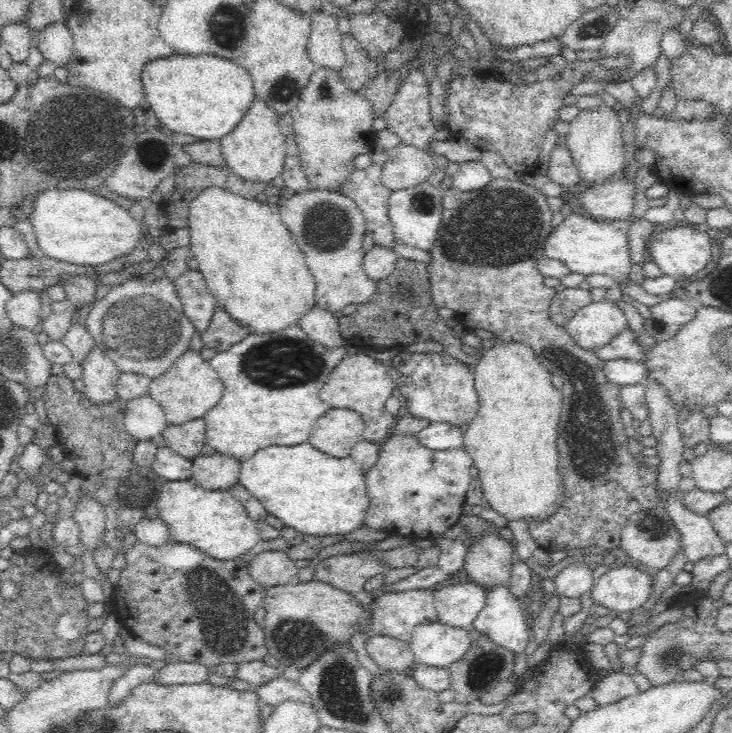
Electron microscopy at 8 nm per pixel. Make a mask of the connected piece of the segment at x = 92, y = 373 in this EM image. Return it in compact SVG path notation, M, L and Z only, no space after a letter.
M94 346L81 366L81 380L84 382L82 393L90 402L104 404L119 397L117 381L120 369L101 348Z

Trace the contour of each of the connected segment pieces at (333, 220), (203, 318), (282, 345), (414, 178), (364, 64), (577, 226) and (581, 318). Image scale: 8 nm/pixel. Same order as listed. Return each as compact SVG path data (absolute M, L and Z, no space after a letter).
M307 189L286 199L279 212L314 277L316 302L320 308L336 313L344 306L362 304L374 296L377 282L372 281L363 269L362 241L367 234L365 217L354 201L336 191Z
M188 269L173 280L184 314L194 325L200 336L208 328L216 304L215 297L208 291L202 273Z
M299 325L286 327L275 333L250 333L242 342L233 344L224 352L217 352L209 363L223 382L223 395L219 403L203 416L206 423L205 444L214 448L216 453L231 456L241 463L252 458L262 448L303 443L310 437L316 420L330 409L320 400L320 389L332 370L348 355L350 354L344 347L328 349L316 343Z
M400 144L396 148L387 150L387 154L381 182L391 192L414 188L422 182L427 182L436 170L432 156L425 149Z
M351 33L343 36L343 51L345 63L339 70L340 77L344 79L346 87L358 91L378 74L376 61L368 57L368 53Z
M576 210L556 228L547 234L543 256L563 262L576 274L601 274L614 281L628 282L634 265L628 248L629 222L601 222L583 216Z
M603 300L592 301L565 324L572 340L584 350L606 346L627 327L627 318L618 306Z

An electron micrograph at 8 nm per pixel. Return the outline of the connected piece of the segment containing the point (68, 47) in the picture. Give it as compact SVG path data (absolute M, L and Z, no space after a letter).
M52 23L39 32L38 47L45 60L65 67L73 56L73 38L67 23Z

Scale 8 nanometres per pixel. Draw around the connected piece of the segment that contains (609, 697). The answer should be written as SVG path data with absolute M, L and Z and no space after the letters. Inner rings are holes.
M613 672L604 678L602 682L596 684L596 688L590 692L590 697L600 706L616 704L628 696L640 694L631 676L621 672Z

